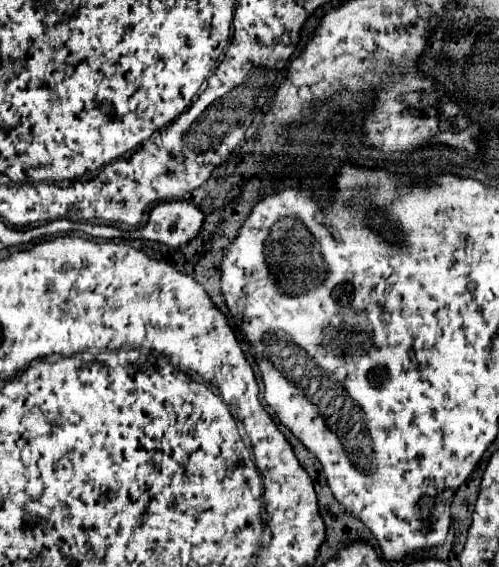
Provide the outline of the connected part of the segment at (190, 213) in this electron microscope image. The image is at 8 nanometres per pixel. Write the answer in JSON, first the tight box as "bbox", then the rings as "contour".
{"bbox":[140,200,204,248],"contour":[[[178,200],[176,202],[160,202],[150,212],[146,228],[140,230],[140,238],[150,240],[150,242],[160,242],[170,248],[178,248],[178,246],[184,246],[190,240],[194,240],[198,236],[202,224],[204,224],[204,214],[192,202],[178,202]]]}

